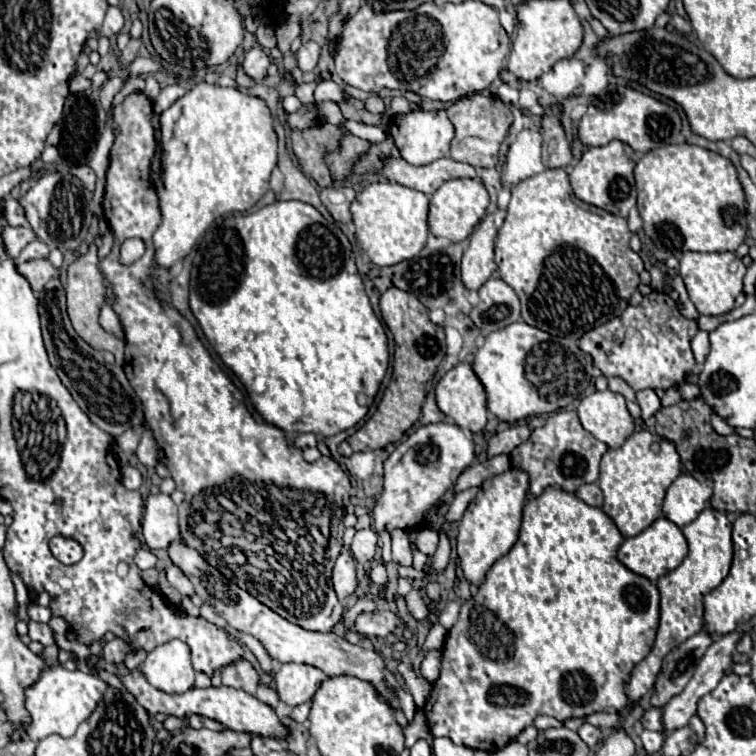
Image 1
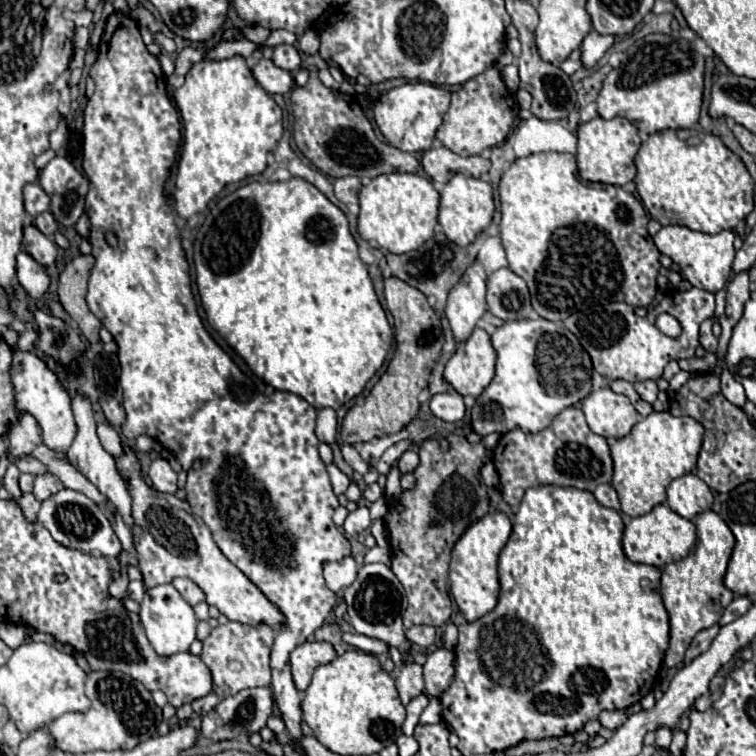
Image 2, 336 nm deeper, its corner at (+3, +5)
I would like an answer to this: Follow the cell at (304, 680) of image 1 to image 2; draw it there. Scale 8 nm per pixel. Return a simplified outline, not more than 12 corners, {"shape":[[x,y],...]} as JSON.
{"shape":[[305,641],[291,653],[299,691],[319,665],[337,657],[327,641]]}

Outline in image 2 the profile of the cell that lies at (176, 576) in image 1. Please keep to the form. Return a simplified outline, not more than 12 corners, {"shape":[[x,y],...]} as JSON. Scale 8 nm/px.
{"shape":[[185,577],[173,579],[177,591],[191,605],[205,599],[205,593]]}

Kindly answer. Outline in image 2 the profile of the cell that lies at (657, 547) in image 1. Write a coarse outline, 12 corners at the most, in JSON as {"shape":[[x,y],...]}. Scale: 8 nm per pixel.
{"shape":[[667,503],[633,517],[623,535],[633,563],[663,569],[687,557],[695,525]]}

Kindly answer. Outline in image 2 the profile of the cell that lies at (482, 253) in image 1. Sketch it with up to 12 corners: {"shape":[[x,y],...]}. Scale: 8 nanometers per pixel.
{"shape":[[475,261],[449,293],[457,343],[487,309],[485,269]]}

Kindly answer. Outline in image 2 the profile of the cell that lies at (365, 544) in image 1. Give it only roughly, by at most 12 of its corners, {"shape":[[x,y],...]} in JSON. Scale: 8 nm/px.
{"shape":[[357,507],[345,519],[345,535],[357,537],[371,525],[369,509]]}

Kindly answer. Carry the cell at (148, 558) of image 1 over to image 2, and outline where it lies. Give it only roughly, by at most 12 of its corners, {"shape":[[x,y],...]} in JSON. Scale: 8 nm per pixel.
{"shape":[[61,489],[37,521],[69,549],[117,557],[121,541],[95,501]]}

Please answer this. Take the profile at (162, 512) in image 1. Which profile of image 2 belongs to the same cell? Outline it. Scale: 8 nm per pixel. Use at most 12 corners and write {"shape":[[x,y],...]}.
{"shape":[[159,457],[149,467],[149,479],[161,493],[177,491],[177,473]]}

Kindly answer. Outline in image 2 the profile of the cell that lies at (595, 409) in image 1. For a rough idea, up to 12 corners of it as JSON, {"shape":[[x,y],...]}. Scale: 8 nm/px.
{"shape":[[591,391],[581,409],[601,437],[625,437],[641,419],[625,395]]}

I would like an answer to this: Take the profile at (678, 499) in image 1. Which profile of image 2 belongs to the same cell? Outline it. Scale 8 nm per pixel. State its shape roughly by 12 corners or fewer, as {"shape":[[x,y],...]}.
{"shape":[[693,473],[667,489],[667,505],[693,519],[713,505],[711,489]]}

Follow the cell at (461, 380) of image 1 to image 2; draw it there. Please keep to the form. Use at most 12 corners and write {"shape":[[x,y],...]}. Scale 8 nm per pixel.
{"shape":[[481,327],[459,345],[445,379],[479,397],[495,375],[497,353]]}

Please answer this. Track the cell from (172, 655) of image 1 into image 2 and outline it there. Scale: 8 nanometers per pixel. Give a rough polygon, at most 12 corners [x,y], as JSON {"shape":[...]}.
{"shape":[[171,583],[145,591],[139,617],[159,655],[189,651],[199,621]]}

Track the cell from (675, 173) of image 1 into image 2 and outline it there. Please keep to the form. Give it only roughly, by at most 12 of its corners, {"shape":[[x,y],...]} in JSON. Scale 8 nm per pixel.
{"shape":[[699,129],[649,135],[637,193],[661,225],[733,229],[743,161]]}

